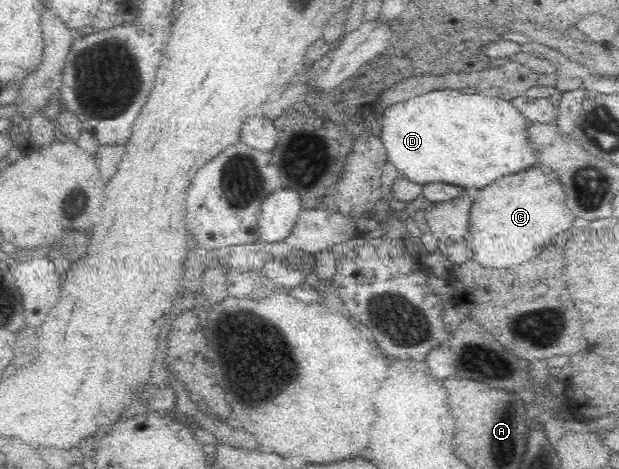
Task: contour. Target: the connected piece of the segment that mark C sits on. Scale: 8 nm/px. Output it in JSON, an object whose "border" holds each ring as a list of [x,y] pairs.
{"border":[[[533,166],[480,189],[469,211],[466,239],[472,257],[468,261],[495,269],[525,263],[535,257],[535,251],[543,249],[543,243],[549,243],[563,227],[573,223],[557,174],[543,173],[550,170],[537,167],[542,166]]]}

